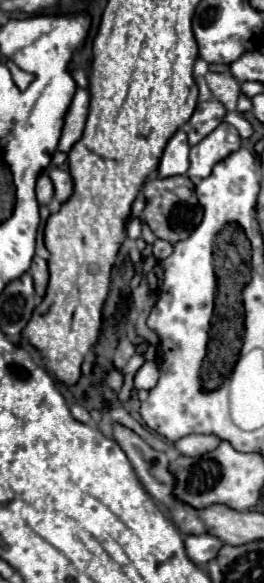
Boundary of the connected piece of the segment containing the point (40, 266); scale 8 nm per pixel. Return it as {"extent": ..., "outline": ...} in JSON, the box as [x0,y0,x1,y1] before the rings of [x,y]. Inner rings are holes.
{"extent":[28,256,48,296],"outline":[[[34,256],[32,266],[30,266],[28,272],[30,272],[32,278],[34,278],[36,294],[38,294],[38,296],[44,296],[46,286],[48,286],[48,266],[46,266],[46,260],[40,258],[40,256]]]}

